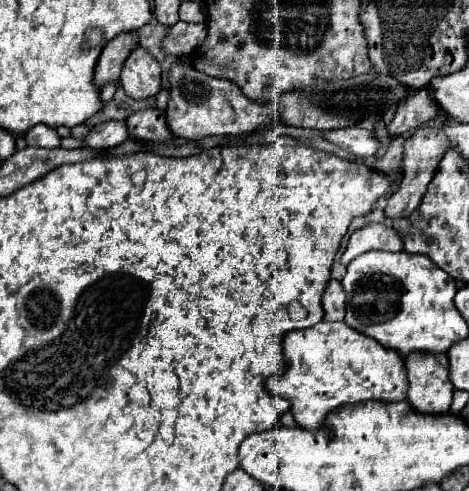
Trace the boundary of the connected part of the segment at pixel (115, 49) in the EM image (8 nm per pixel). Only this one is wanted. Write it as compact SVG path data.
M129 32L129 34L121 34L117 38L113 38L111 42L107 42L107 46L103 48L97 66L95 66L95 86L101 90L103 86L107 86L109 82L117 82L119 80L119 72L121 72L121 64L127 58L127 54L133 50L133 46L137 44L137 34Z

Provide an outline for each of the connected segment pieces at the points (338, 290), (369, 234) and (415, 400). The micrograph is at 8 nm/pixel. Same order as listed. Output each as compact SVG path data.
M331 280L323 294L325 320L343 320L345 318L345 290L337 280Z
M387 222L367 224L367 226L363 226L351 234L347 250L339 262L343 266L347 266L353 258L357 258L359 254L369 252L369 250L399 252L401 250L401 234Z
M409 354L405 356L409 392L407 400L423 414L445 414L453 402L453 386L449 386L447 354Z

